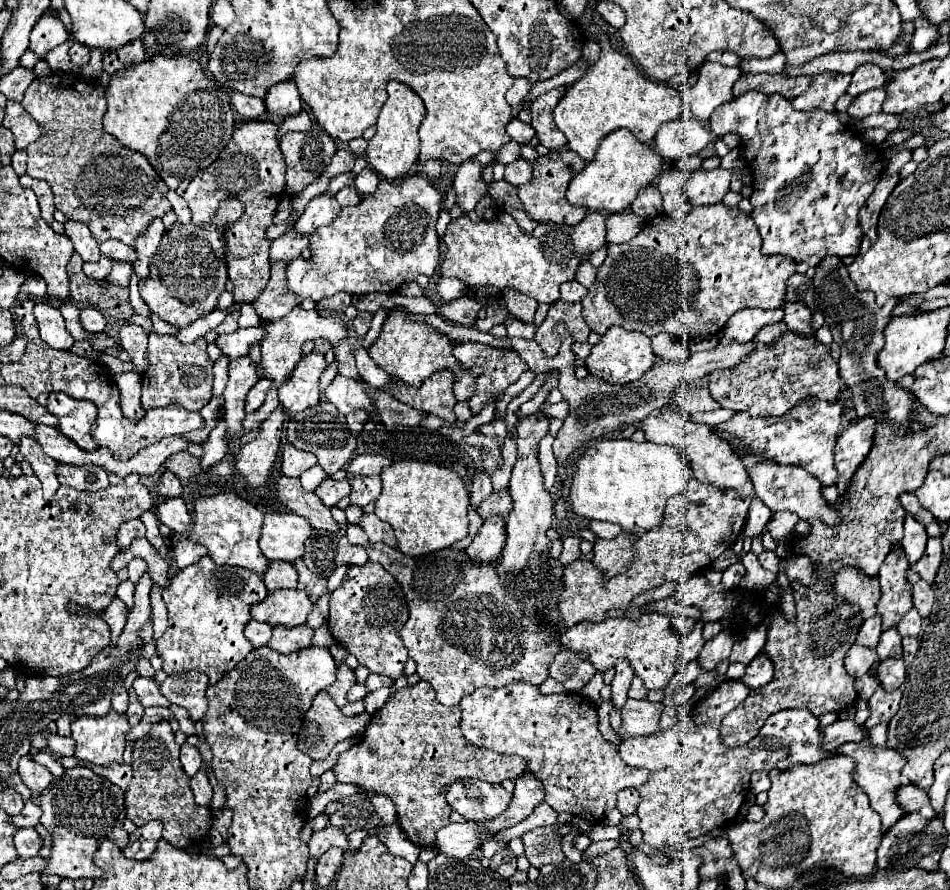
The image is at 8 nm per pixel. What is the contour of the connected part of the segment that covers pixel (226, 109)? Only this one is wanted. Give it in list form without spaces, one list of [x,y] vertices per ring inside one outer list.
[[[153,56],[137,66],[127,66],[111,76],[105,88],[107,112],[103,116],[103,130],[117,138],[123,146],[147,156],[149,164],[165,180],[171,190],[177,190],[181,180],[191,180],[199,170],[213,164],[233,134],[233,110],[229,104],[229,90],[213,84],[201,70],[201,64],[189,56]]]

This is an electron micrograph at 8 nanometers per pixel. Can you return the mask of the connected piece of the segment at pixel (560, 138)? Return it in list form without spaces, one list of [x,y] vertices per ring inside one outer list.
[[[565,86],[553,88],[531,102],[531,126],[533,126],[539,142],[549,150],[559,150],[567,144],[565,134],[559,132],[553,122],[553,110],[559,104],[559,100],[563,98],[565,90],[567,90]]]

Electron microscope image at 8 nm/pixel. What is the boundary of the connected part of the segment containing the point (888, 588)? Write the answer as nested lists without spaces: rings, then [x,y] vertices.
[[[903,548],[891,550],[881,564],[879,582],[883,594],[877,604],[877,614],[883,616],[883,628],[897,626],[899,620],[913,608],[907,570],[909,570],[909,560]]]

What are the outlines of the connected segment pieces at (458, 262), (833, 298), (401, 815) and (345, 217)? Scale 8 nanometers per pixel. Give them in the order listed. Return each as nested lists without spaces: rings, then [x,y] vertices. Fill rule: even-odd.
[[[495,210],[491,220],[481,220],[479,224],[471,222],[469,216],[459,216],[455,222],[447,224],[445,230],[445,256],[441,262],[441,276],[451,276],[463,280],[467,286],[491,286],[495,290],[513,288],[517,292],[527,294],[529,298],[545,304],[553,304],[559,300],[559,288],[563,282],[575,278],[575,270],[579,262],[589,260],[589,256],[605,246],[605,216],[601,212],[587,212],[587,216],[577,226],[563,224],[537,224],[529,234],[521,232],[515,218],[505,210]]]
[[[827,256],[819,266],[813,278],[815,286],[815,302],[817,310],[825,316],[825,322],[831,328],[833,340],[841,346],[839,358],[839,374],[847,384],[847,392],[855,404],[857,416],[873,416],[877,422],[889,420],[895,424],[909,422],[911,406],[915,396],[905,390],[897,388],[893,382],[885,378],[885,372],[877,364],[877,352],[883,348],[883,330],[891,320],[891,310],[895,302],[887,302],[883,308],[875,304],[873,294],[859,292],[853,280],[847,274],[845,264],[837,256]]]
[[[421,680],[417,686],[405,686],[397,690],[389,696],[385,706],[371,716],[371,722],[361,742],[343,752],[337,760],[333,768],[337,782],[357,784],[367,790],[375,790],[379,794],[389,796],[397,806],[397,822],[407,834],[407,838],[421,848],[433,848],[437,830],[449,824],[449,814],[453,812],[445,800],[445,788],[449,788],[449,784],[455,784],[461,778],[481,778],[493,784],[501,784],[507,778],[521,776],[525,770],[525,760],[521,760],[519,756],[501,756],[497,752],[471,746],[459,728],[459,720],[461,708],[443,706],[441,702],[437,702],[435,690],[425,680]]]
[[[407,174],[401,180],[381,180],[377,190],[363,198],[359,206],[343,208],[341,216],[329,226],[319,228],[311,236],[313,258],[309,264],[303,260],[293,260],[287,270],[287,284],[291,292],[303,298],[313,298],[319,302],[323,296],[335,296],[337,292],[349,294],[369,294],[369,292],[397,292],[403,282],[415,280],[419,274],[433,276],[439,264],[439,238],[435,224],[441,212],[441,192],[423,174]]]

